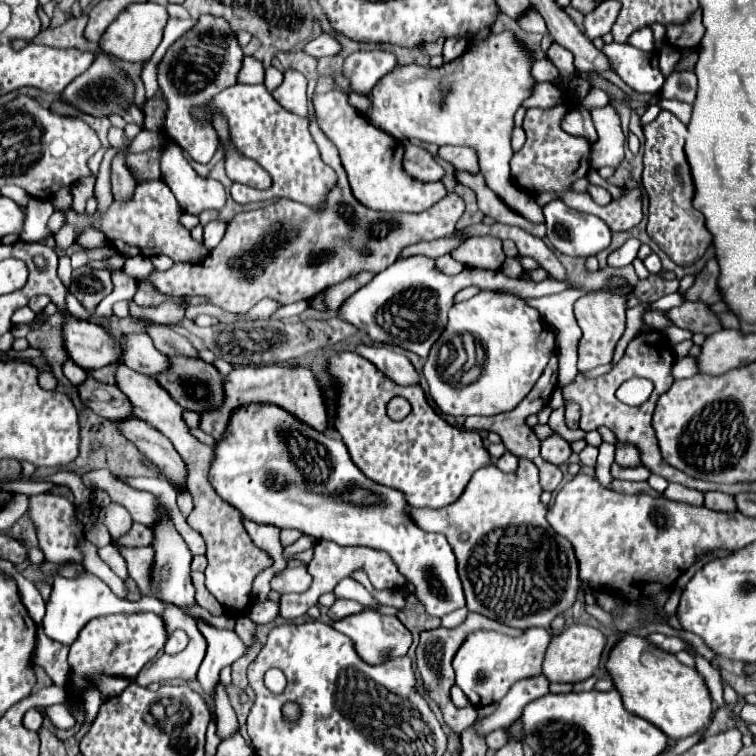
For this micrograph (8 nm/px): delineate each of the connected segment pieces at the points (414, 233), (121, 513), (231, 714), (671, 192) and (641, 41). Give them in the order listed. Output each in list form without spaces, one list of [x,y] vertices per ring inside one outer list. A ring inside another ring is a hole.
[[[316,116],[310,118],[310,134],[318,144],[322,160],[338,176],[322,208],[280,198],[264,208],[240,212],[228,222],[224,238],[202,262],[174,264],[170,270],[154,270],[142,280],[148,280],[166,296],[204,296],[210,304],[240,314],[248,312],[262,298],[272,298],[280,304],[310,300],[314,292],[340,284],[358,272],[382,272],[398,260],[406,246],[456,232],[454,226],[464,212],[464,200],[456,192],[448,192],[440,202],[418,214],[370,210],[354,200],[338,150],[318,128]],[[362,248],[368,248],[372,254],[362,254]]]
[[[108,504],[106,508],[102,508],[100,518],[106,524],[110,536],[120,536],[122,532],[130,530],[130,524],[132,524],[132,518],[130,518],[128,510],[120,504]]]
[[[218,682],[214,692],[216,692],[214,702],[216,702],[216,716],[218,716],[218,736],[224,740],[230,736],[230,732],[238,730],[238,720],[236,720],[236,712],[230,706],[226,686],[222,682]]]
[[[662,110],[658,118],[642,126],[644,130],[644,172],[642,184],[650,198],[648,208],[648,236],[666,252],[678,266],[690,266],[704,256],[712,242],[710,232],[706,232],[702,214],[694,210],[694,184],[682,150],[686,138],[686,126],[668,110]]]
[[[650,26],[632,32],[630,38],[628,38],[628,44],[636,46],[636,48],[640,48],[640,50],[644,50],[644,52],[652,52],[652,50],[654,50],[654,36],[652,36],[652,32],[650,32]]]

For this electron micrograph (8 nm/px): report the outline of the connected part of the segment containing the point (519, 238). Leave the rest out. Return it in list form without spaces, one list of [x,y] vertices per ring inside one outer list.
[[[492,224],[492,226],[468,226],[466,228],[466,234],[470,236],[482,236],[482,234],[490,234],[490,236],[496,236],[496,238],[510,238],[516,242],[518,246],[518,252],[522,256],[532,256],[534,260],[540,262],[540,266],[544,270],[548,270],[556,280],[564,282],[568,288],[578,288],[564,272],[564,266],[558,262],[558,258],[554,256],[554,252],[544,244],[544,240],[524,232],[522,228],[518,226],[508,226],[508,224]]]

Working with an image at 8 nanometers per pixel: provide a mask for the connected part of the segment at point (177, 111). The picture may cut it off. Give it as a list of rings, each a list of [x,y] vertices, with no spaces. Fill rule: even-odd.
[[[206,14],[200,16],[198,22],[166,50],[158,64],[158,86],[166,100],[164,134],[200,164],[208,164],[216,152],[216,130],[210,124],[198,124],[192,116],[192,108],[208,104],[218,92],[236,84],[242,58],[242,50],[230,24]]]

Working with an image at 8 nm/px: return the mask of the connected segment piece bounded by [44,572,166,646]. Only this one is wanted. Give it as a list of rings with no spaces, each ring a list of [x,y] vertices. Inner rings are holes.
[[[86,572],[86,576],[78,576],[78,580],[62,580],[62,576],[58,576],[58,580],[52,582],[52,592],[50,592],[50,598],[46,600],[44,632],[56,642],[60,642],[64,646],[72,646],[72,642],[78,638],[84,624],[88,624],[88,620],[92,620],[96,616],[118,614],[118,612],[153,611],[160,614],[165,608],[166,605],[163,602],[144,595],[136,602],[122,600],[100,578],[96,578],[94,574],[88,574],[88,572]]]

